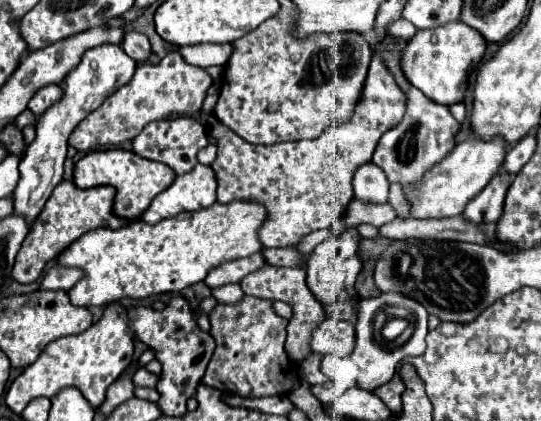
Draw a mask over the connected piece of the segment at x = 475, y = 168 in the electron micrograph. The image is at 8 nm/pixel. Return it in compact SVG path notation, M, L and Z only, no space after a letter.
M469 138L457 144L453 152L449 152L449 156L445 156L439 164L435 164L429 172L425 172L421 182L403 188L403 196L407 204L411 206L407 218L419 218L419 220L421 218L449 218L449 216L461 214L467 202L475 198L489 184L489 180L499 172L505 152L507 148L505 144L501 144L501 140L485 142L485 140Z

